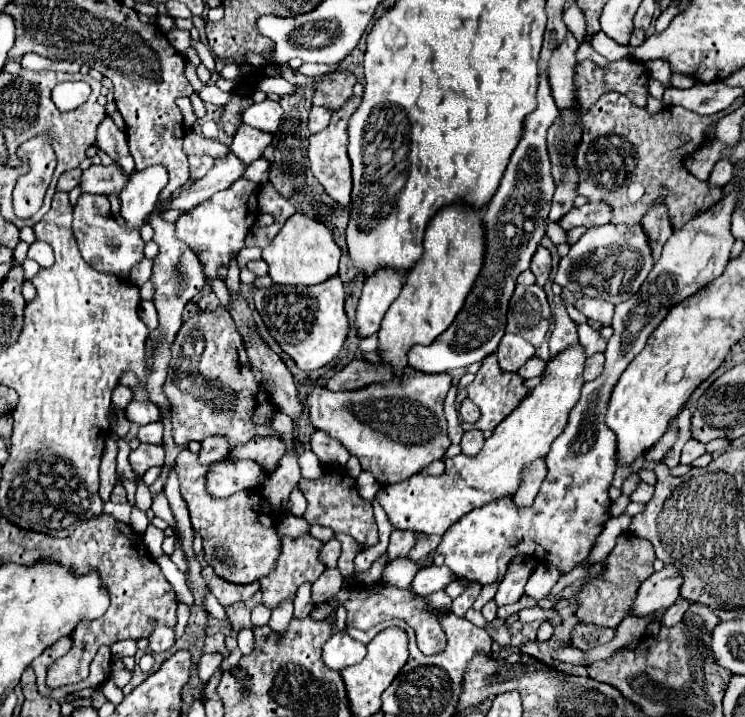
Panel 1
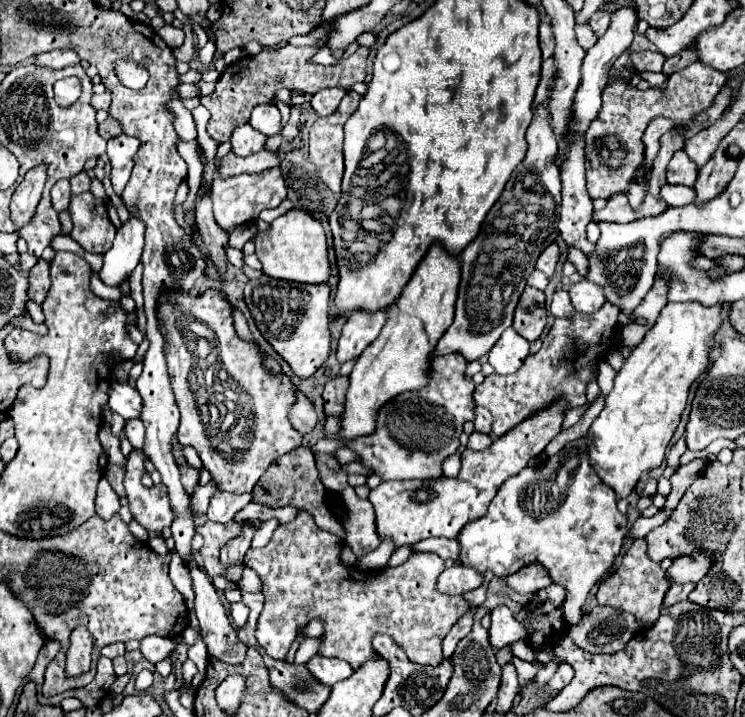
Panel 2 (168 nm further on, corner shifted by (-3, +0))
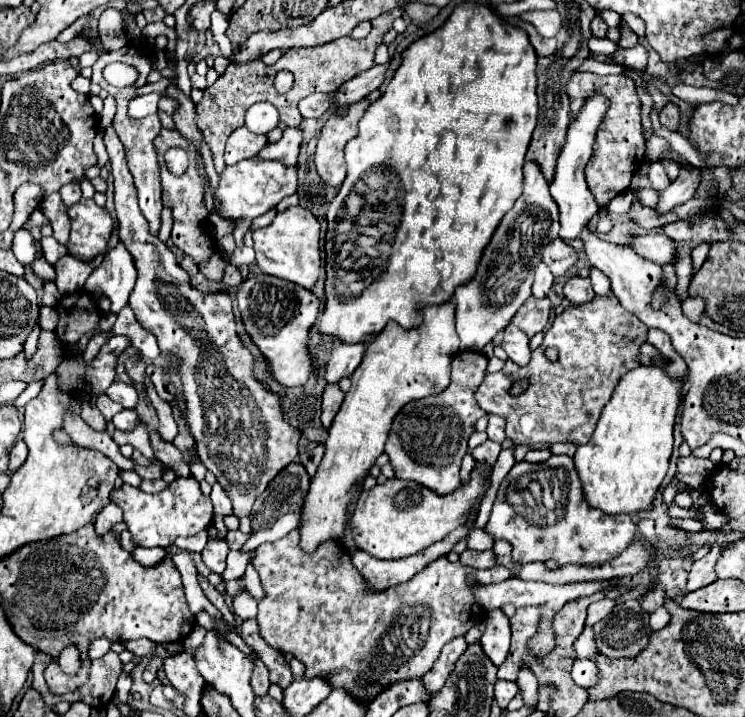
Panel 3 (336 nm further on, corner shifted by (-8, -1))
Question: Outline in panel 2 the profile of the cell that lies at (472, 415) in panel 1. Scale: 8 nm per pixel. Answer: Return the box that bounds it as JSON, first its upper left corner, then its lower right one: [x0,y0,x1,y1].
[475,408,493,434]

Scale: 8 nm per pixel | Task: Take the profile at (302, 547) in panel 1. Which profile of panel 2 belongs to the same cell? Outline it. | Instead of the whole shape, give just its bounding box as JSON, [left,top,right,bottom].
[245,512,469,670]

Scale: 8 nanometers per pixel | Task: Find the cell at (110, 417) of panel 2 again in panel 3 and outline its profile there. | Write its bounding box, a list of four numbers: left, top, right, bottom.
[96,395,120,421]

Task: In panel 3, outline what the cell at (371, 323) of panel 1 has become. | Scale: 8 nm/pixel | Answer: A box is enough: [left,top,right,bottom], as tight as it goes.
[326,341,366,383]

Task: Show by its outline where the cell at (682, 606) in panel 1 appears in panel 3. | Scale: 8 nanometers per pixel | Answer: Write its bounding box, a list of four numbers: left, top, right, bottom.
[686,543,726,593]

